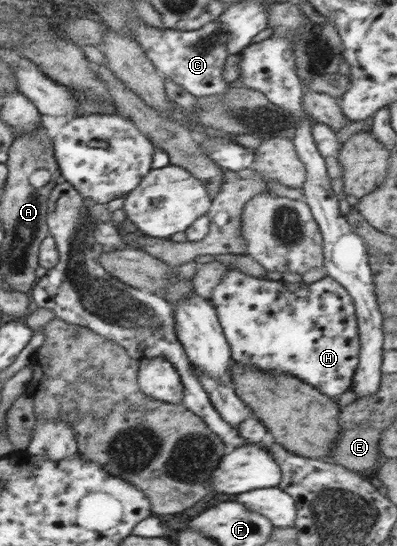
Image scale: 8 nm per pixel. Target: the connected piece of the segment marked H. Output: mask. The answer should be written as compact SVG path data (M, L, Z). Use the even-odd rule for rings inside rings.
M229 265L229 275L215 289L211 301L219 310L227 338L234 349L234 359L238 363L255 365L261 372L294 376L332 398L353 388L354 376L361 363L361 328L354 298L335 278L325 275L314 282L287 283L283 279L275 281L255 277Z

